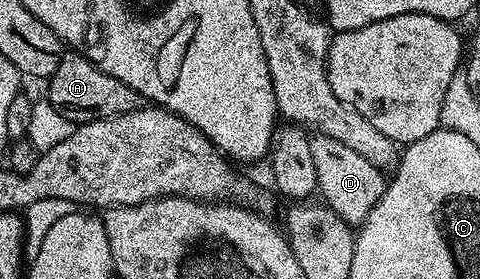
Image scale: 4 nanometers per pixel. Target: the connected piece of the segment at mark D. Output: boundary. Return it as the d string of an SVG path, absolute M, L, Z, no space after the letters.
M313 135L310 136L309 142L311 156L315 159L317 188L320 196L325 196L322 197L324 204L334 209L349 226L360 226L383 195L387 184L386 174L371 163L367 163L367 159L357 157L355 151L351 151L351 147L343 147L343 143L335 139Z

